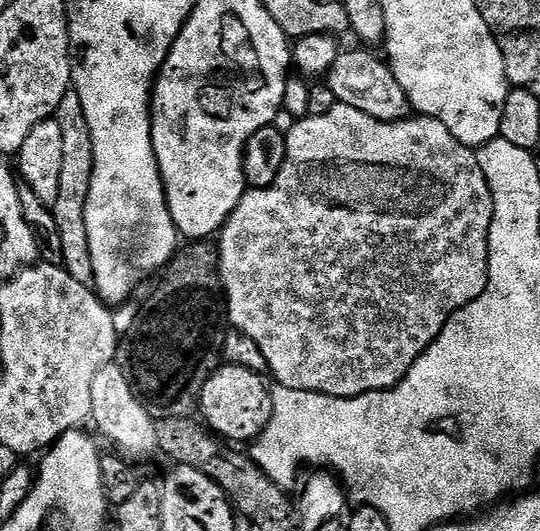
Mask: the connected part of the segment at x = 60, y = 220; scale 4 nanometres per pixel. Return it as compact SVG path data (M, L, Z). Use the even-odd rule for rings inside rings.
M72 88L64 96L64 100L60 100L56 117L60 124L60 132L64 132L64 165L60 168L60 196L56 196L56 204L52 208L56 228L60 228L61 265L80 284L93 287L92 251L88 248L88 224L84 224L84 212L92 184L94 149L92 132L88 128L88 116L84 116L84 104L80 104L80 96Z

